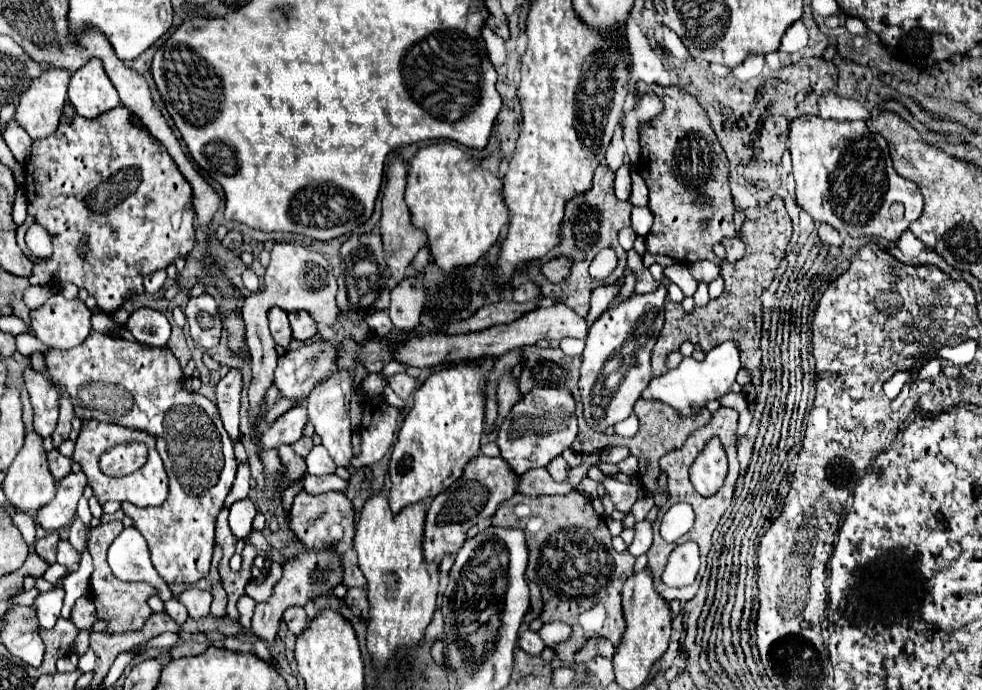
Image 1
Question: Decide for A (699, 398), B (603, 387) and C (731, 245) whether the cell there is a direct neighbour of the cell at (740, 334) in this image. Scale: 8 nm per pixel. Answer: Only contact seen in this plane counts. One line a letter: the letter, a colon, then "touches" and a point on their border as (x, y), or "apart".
A: touches (737, 346)
B: touches (657, 338)
C: touches (742, 256)

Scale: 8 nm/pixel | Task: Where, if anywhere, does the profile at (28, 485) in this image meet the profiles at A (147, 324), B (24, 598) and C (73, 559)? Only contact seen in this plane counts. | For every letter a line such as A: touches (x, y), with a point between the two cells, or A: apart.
A: apart
B: apart
C: apart

